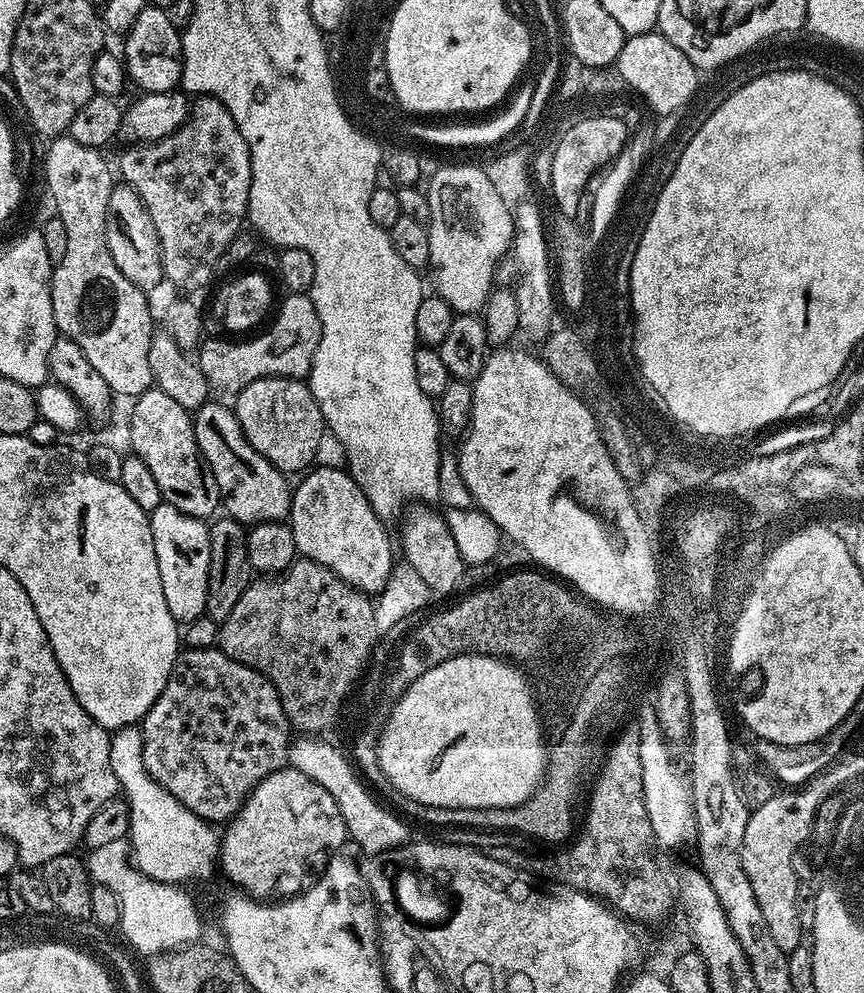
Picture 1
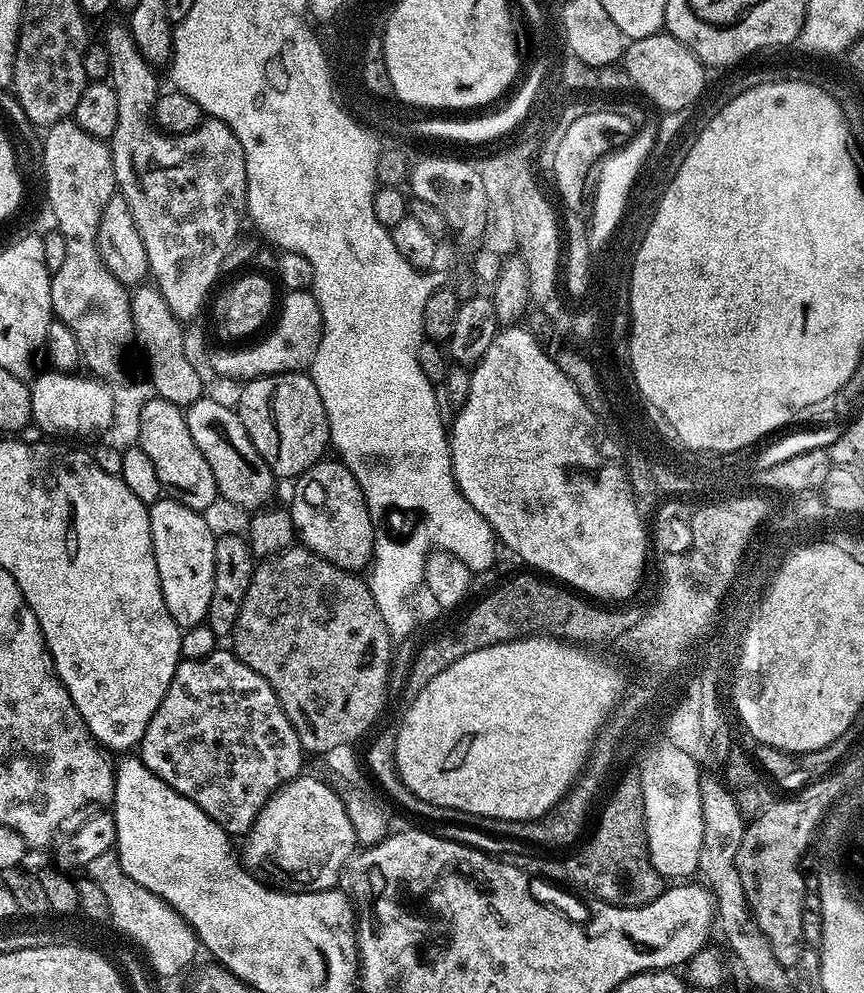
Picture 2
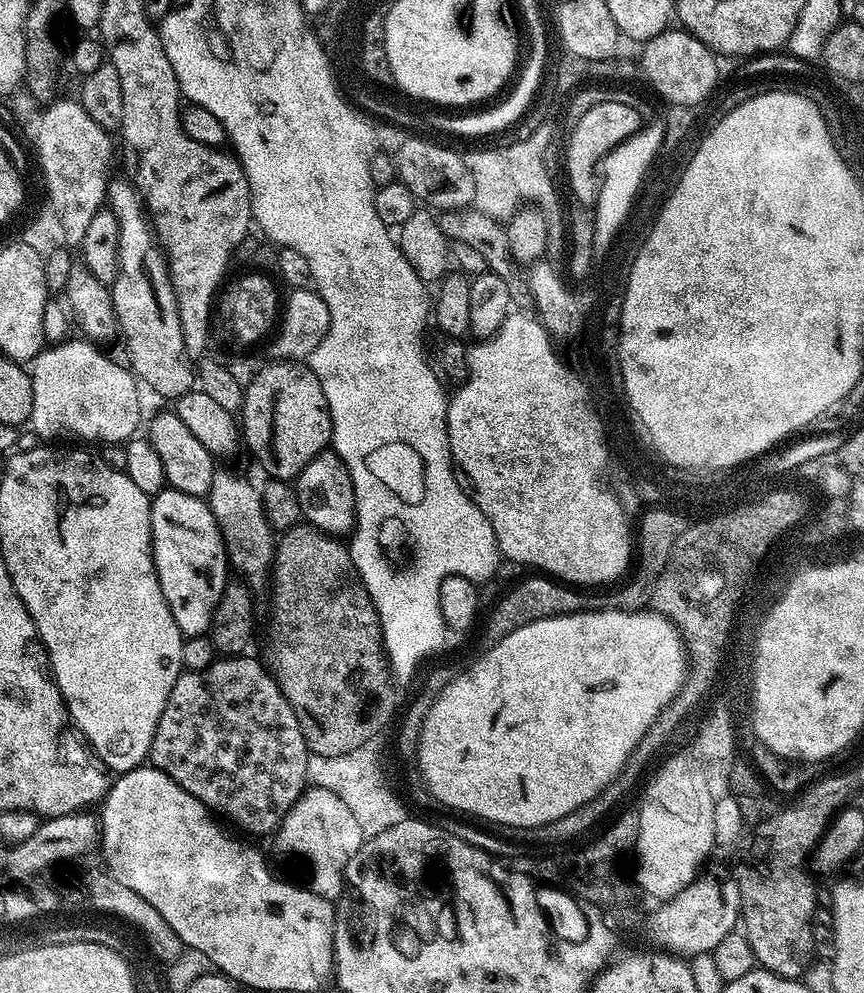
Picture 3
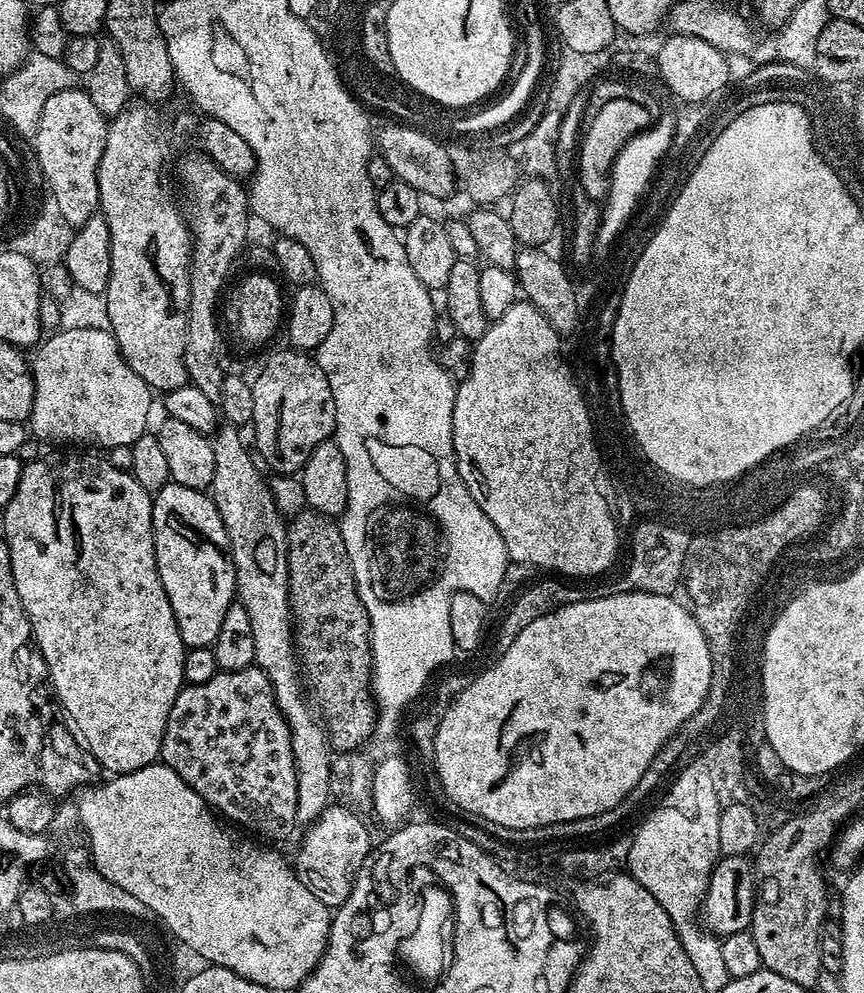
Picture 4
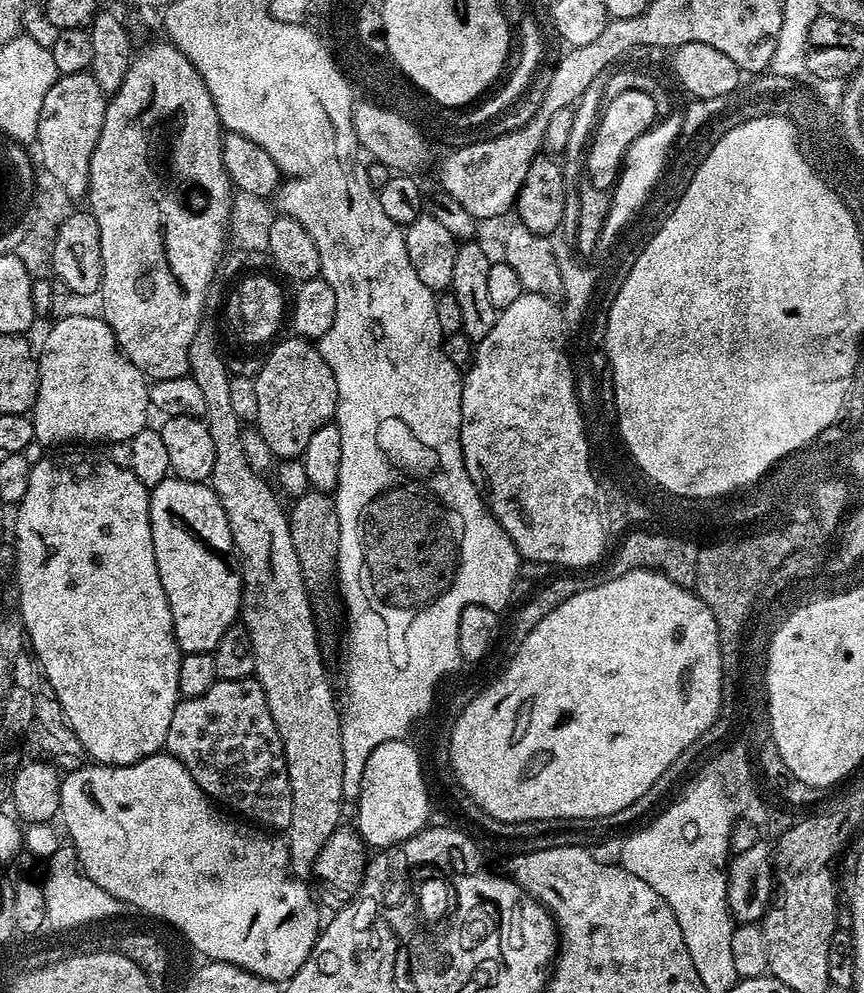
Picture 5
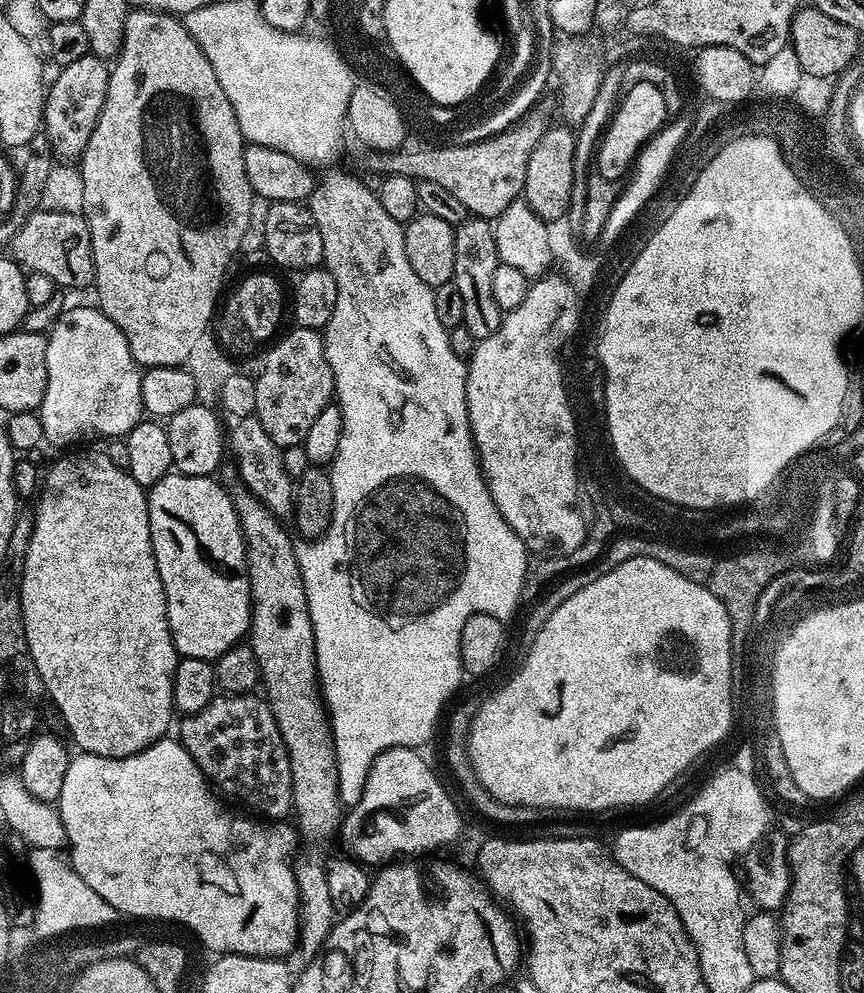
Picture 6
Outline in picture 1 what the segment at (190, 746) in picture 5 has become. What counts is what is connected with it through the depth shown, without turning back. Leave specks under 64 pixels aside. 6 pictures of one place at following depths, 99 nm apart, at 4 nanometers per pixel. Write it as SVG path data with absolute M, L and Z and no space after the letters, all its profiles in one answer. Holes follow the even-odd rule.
M219 647L190 648L181 651L180 655L176 657L176 665L172 668L172 673L162 690L162 694L158 694L154 706L150 706L150 710L144 716L142 731L144 734L144 765L149 774L166 791L174 794L174 798L178 798L178 802L182 806L186 806L194 815L200 816L203 820L209 821L216 826L223 825L239 815L240 808L248 801L248 796L265 778L278 770L289 767L288 751L294 741L293 729L290 727L286 714L282 710L282 702L278 698L272 683L262 674L255 672L250 666L230 658L220 651Z

